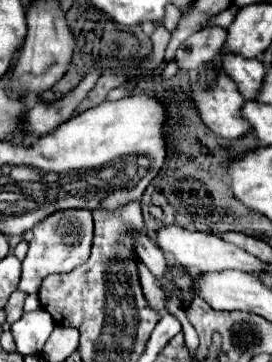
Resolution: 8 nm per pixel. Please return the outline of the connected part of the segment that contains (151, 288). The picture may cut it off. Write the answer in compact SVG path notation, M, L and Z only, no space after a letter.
M137 259L137 271L139 271L141 289L143 289L143 295L149 303L149 307L153 307L153 311L159 311L159 315L163 315L165 313L165 295L163 295L161 287L157 287L157 279L153 279L153 273L145 267L145 263L141 263L141 259Z

